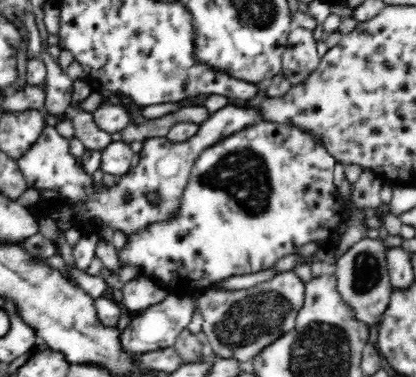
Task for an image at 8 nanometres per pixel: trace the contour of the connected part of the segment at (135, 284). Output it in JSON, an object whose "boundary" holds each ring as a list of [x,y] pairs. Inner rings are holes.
{"boundary":[[[137,275],[123,283],[119,293],[123,297],[120,304],[128,315],[161,303],[168,295],[153,278],[143,275]]]}

